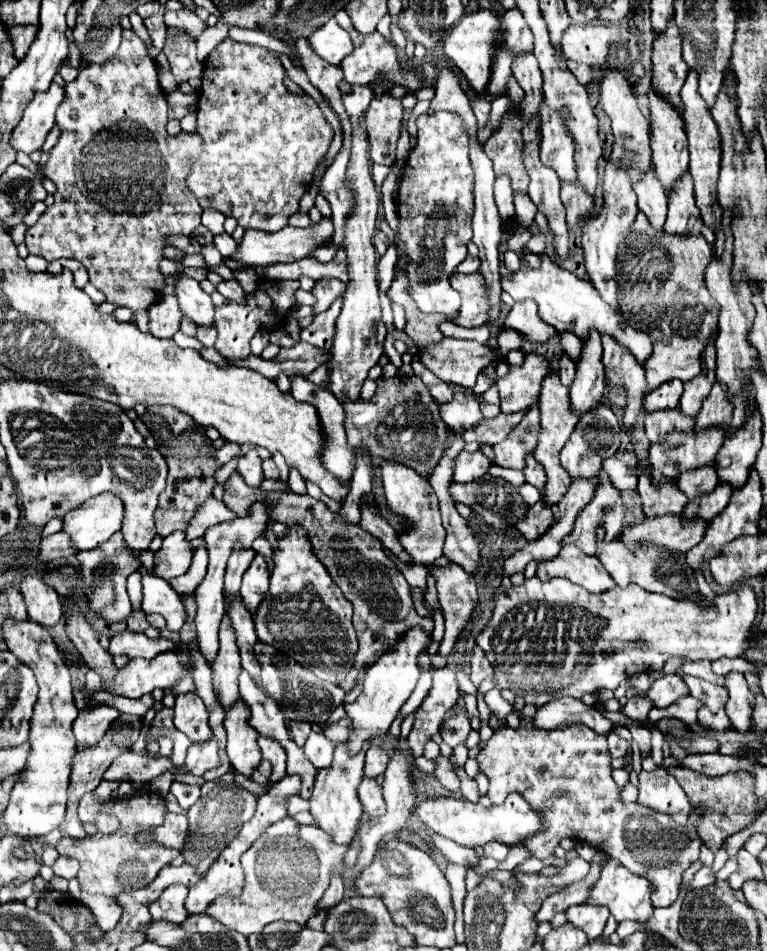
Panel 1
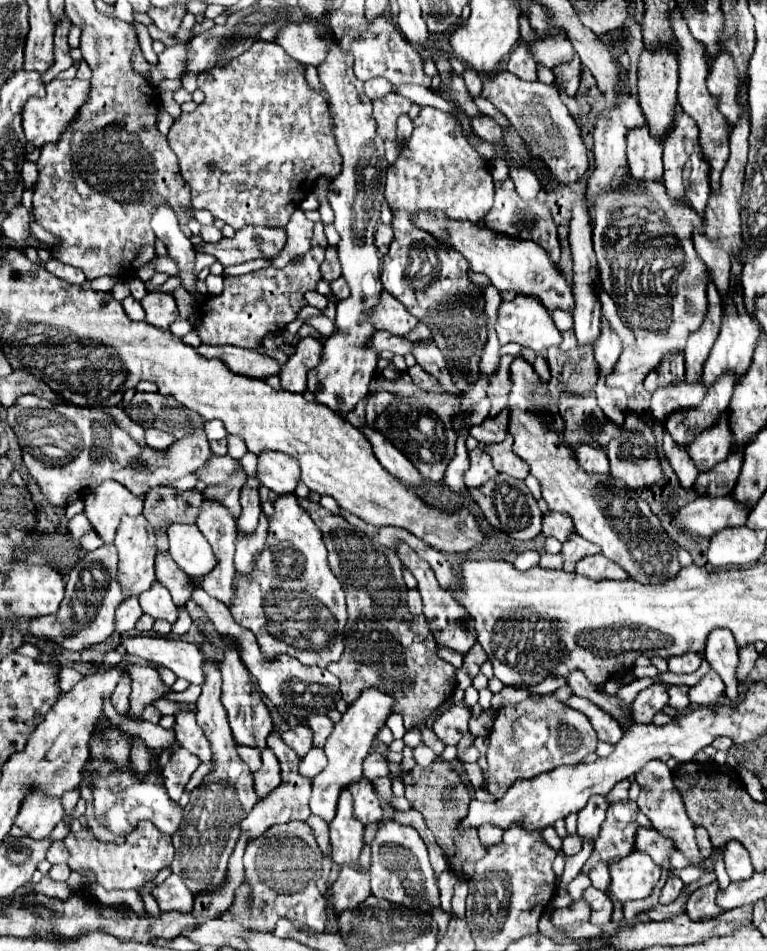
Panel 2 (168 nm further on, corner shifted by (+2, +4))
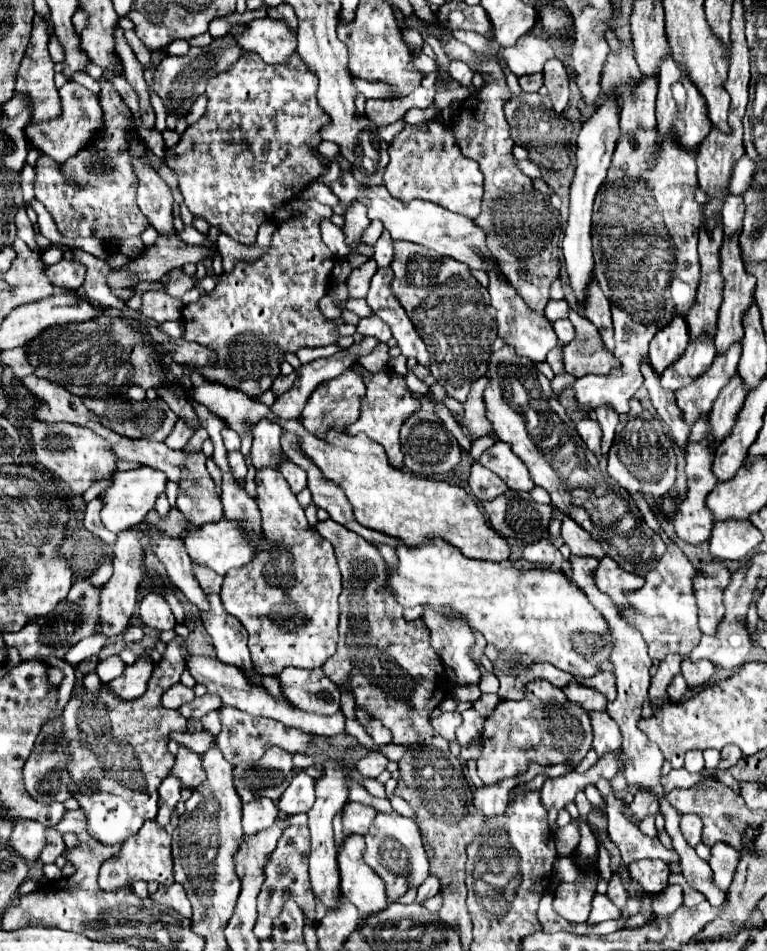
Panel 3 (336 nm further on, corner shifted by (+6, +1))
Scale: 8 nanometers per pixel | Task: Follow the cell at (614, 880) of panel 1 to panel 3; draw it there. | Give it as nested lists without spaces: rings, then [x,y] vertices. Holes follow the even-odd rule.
[[[662,859],[634,861],[628,865],[628,875],[648,893],[658,893],[668,885],[668,865]]]

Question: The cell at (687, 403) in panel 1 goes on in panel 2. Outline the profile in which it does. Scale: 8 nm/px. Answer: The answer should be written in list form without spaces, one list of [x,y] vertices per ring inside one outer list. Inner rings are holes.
[[[708,282],[706,288],[706,298],[708,298],[708,310],[702,326],[690,334],[684,354],[686,354],[686,380],[696,382],[702,376],[702,366],[718,338],[720,330],[720,320],[722,320],[722,296],[718,294],[718,288],[714,282]]]

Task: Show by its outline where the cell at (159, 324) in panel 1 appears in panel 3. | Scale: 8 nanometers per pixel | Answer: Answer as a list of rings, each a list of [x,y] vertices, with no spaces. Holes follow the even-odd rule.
[[[144,291],[140,313],[148,317],[152,323],[162,325],[164,321],[180,319],[182,307],[184,303],[180,299],[170,297],[166,291]]]

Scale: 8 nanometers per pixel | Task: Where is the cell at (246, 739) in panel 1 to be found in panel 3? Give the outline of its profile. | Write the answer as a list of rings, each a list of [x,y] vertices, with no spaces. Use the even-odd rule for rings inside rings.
[[[218,595],[210,597],[210,611],[200,613],[200,615],[202,615],[202,623],[204,623],[206,631],[212,637],[216,657],[222,663],[234,665],[250,675],[254,671],[254,665],[250,659],[250,651],[246,645],[248,637],[246,637],[246,631],[242,629],[242,623],[238,619],[230,617],[222,609]]]

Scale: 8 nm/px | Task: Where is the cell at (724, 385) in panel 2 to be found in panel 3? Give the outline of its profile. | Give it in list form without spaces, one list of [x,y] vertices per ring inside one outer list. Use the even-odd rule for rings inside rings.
[[[734,345],[730,353],[724,353],[722,357],[714,359],[714,365],[694,381],[694,385],[686,385],[686,389],[678,389],[676,393],[676,407],[682,413],[682,419],[692,425],[706,413],[710,413],[718,393],[724,385],[730,383],[730,379],[736,373],[738,359],[740,359],[740,345]]]

